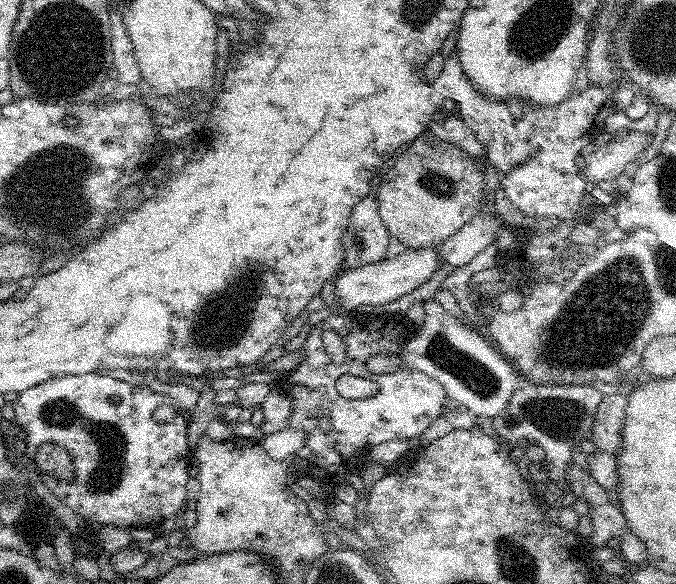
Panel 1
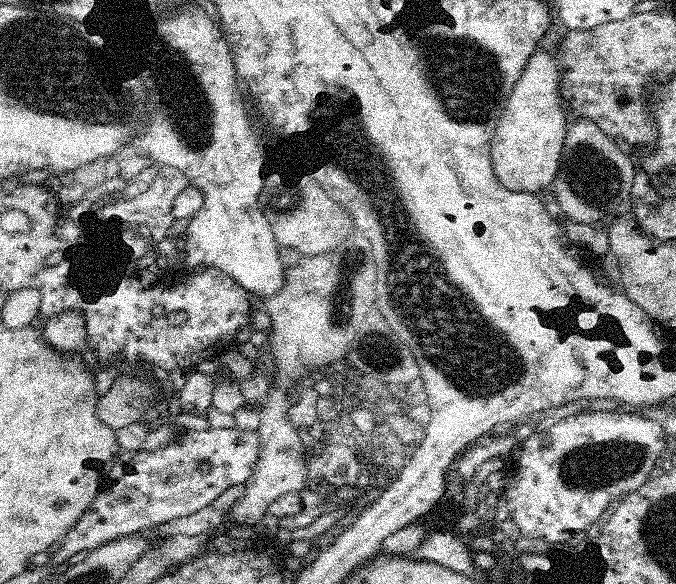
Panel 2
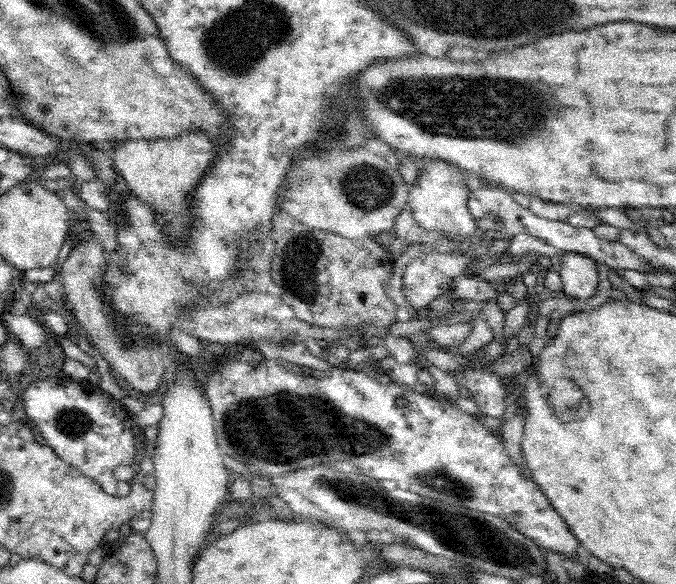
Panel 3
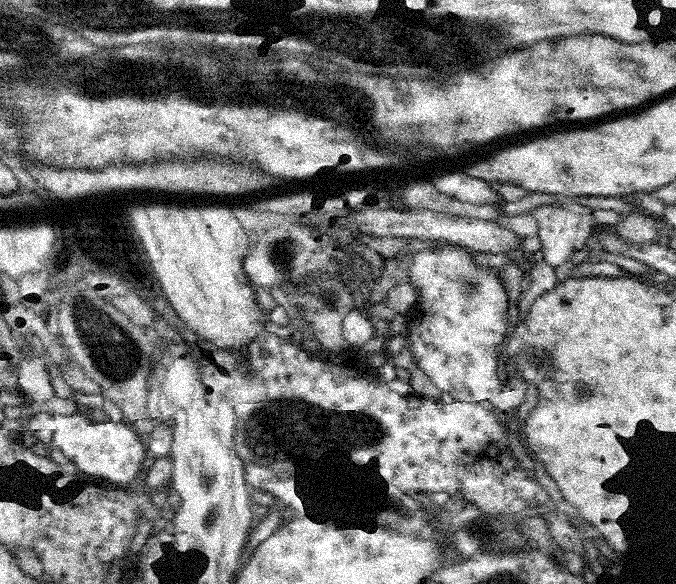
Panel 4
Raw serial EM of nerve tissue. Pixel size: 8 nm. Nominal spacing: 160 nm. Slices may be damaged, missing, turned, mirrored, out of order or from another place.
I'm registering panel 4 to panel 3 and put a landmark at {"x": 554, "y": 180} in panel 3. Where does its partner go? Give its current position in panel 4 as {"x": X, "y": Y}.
{"x": 533, "y": 158}

